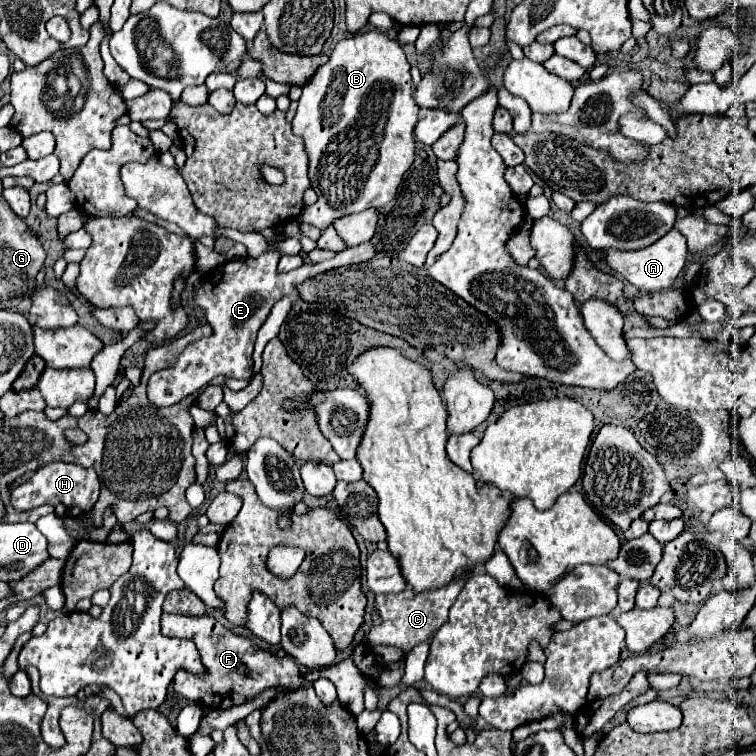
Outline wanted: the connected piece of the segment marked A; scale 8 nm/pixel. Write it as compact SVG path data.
M670 230L664 238L660 238L656 244L642 248L640 252L612 252L606 250L606 262L610 268L618 274L622 274L630 284L634 284L640 292L658 292L658 290L668 290L678 274L682 272L686 264L688 252L686 252L686 240L678 230Z

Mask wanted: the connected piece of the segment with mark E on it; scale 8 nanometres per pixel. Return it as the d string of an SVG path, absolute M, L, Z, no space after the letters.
M370 242L346 248L338 252L334 258L320 262L320 264L304 264L288 274L276 272L276 264L280 260L278 252L264 252L258 258L246 256L234 262L228 262L208 274L204 274L204 284L200 292L196 292L196 304L204 310L204 316L208 324L212 326L214 334L210 338L202 338L198 342L192 342L178 358L176 366L172 370L160 370L156 372L148 382L148 400L158 407L169 407L179 402L188 394L198 392L204 388L214 376L226 376L226 378L238 378L248 380L252 378L252 352L254 352L254 340L256 332L266 320L270 308L284 296L294 294L296 288L314 278L316 274L366 262L374 256L374 248Z

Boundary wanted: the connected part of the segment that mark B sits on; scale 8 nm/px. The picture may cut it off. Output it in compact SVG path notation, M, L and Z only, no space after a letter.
M405 25L398 32L398 40L392 40L380 30L370 30L340 40L332 50L328 62L322 64L304 84L296 116L292 120L292 132L304 142L304 150L310 162L308 176L312 182L312 190L318 194L318 202L304 208L304 212L300 214L302 222L310 222L324 230L336 218L366 208L380 208L396 196L404 172L414 162L414 128L418 124L420 110L416 100L412 98L410 64L400 44L414 43L420 31L421 26Z

